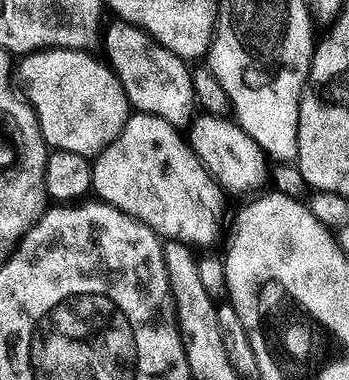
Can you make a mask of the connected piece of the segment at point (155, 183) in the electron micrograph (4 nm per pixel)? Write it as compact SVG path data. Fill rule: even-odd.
M131 114L124 129L93 160L91 181L93 194L99 200L124 213L136 221L148 225L163 240L175 243L214 243L218 239L218 222L226 211L224 192L221 185L206 171L198 154L190 148L183 132L164 117Z

